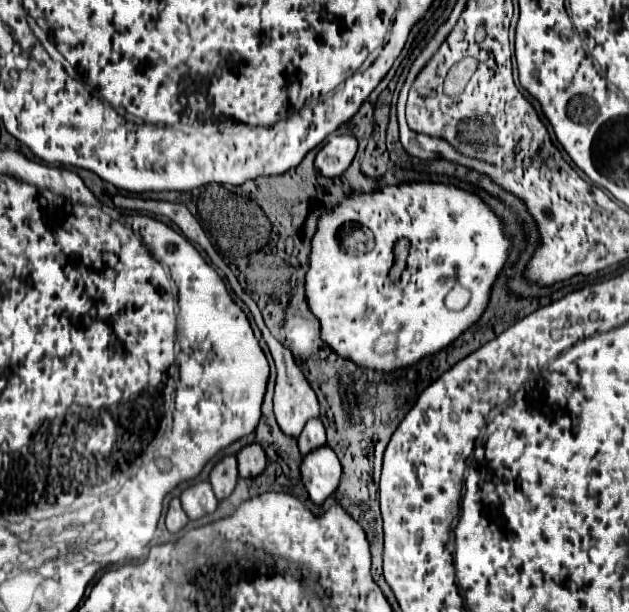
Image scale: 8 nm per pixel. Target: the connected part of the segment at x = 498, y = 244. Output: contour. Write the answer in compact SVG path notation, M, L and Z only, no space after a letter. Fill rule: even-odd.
M405 182L371 192L351 190L345 200L321 214L317 222L305 272L305 298L311 314L321 322L321 340L327 348L363 370L393 374L445 350L481 320L491 302L493 284L507 266L509 250L511 236L503 232L503 220L475 192L437 182ZM401 238L409 242L409 258L403 274L393 282L389 276L393 246ZM455 284L461 284L471 292L469 304L459 312L445 306L445 296ZM385 332L397 332L399 338L399 348L393 358L373 352L373 342Z

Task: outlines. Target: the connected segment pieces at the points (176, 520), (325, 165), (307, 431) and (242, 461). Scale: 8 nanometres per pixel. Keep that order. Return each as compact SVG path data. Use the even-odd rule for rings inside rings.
M171 498L169 510L167 510L167 516L165 516L165 524L167 524L169 532L179 532L187 524L187 514L181 508L179 498Z
M333 134L327 138L327 144L317 152L315 168L327 176L335 178L341 176L357 152L357 138L351 134Z
M311 418L307 420L303 432L299 434L299 450L301 454L307 454L311 452L313 448L317 448L319 444L325 444L325 428L321 424L319 418Z
M257 442L245 444L237 452L237 464L239 464L239 476L243 476L243 478L257 476L259 472L263 472L263 468L267 464L267 456L265 456L261 444L257 444Z

